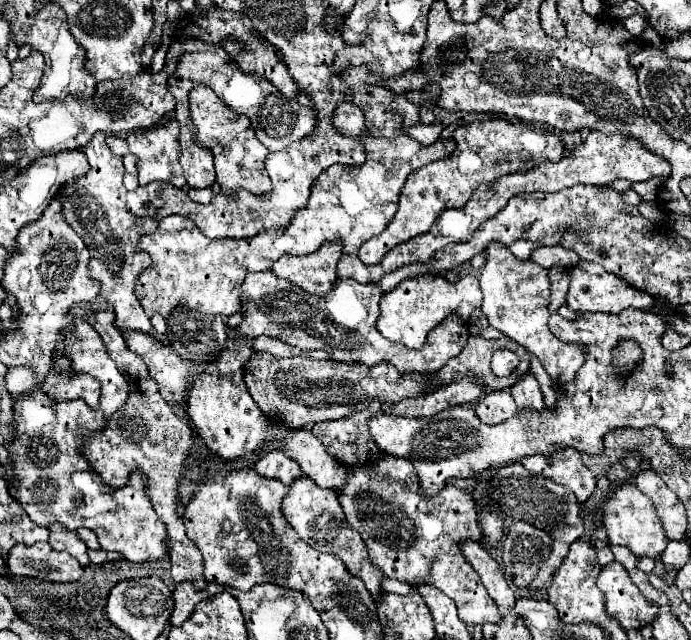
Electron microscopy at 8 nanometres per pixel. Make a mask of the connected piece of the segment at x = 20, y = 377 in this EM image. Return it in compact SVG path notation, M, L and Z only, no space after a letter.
M13 367L7 371L7 391L17 397L21 393L27 393L29 389L33 389L33 379L29 379L29 375L33 375L33 369L29 367Z

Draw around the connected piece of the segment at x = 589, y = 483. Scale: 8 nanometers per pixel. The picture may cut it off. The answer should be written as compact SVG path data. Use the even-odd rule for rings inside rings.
M571 447L561 449L547 457L535 455L531 458L522 458L520 462L529 472L543 475L551 481L557 481L559 485L569 487L579 503L591 497L597 483L593 473L583 465L581 453Z

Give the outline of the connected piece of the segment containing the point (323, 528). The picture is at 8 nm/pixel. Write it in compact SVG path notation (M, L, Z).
M303 475L291 485L287 497L283 499L281 509L283 509L285 519L293 525L293 529L299 533L299 537L305 543L309 543L313 549L317 549L321 553L331 553L331 555L341 557L341 561L345 563L349 573L353 573L355 577L359 577L365 583L373 601L377 601L377 603L381 601L381 597L383 597L381 581L385 575L375 565L371 565L371 561L367 557L367 547L361 541L359 533L349 529L349 523L345 521L345 515L343 515L343 509L339 505L335 489L323 489L313 479Z

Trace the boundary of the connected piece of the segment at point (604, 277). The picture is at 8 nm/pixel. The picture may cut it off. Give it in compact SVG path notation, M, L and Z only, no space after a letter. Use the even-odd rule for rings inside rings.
M577 261L575 267L571 267L571 287L567 293L567 307L573 311L605 311L605 313L619 313L627 307L635 309L651 309L655 299L635 287L629 285L623 279L607 272L601 265L589 263L589 261Z

